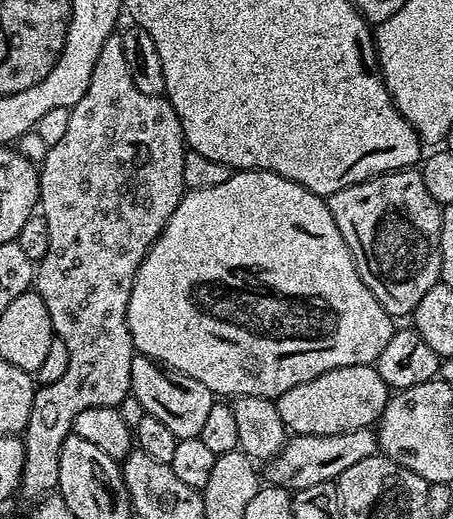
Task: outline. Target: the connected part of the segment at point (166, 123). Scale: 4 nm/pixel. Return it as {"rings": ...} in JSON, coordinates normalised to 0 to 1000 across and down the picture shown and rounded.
{"rings":[[[269,69],[232,75],[214,121],[205,121],[196,168],[188,168],[188,183],[155,212],[141,264],[108,281],[84,320],[84,401],[99,430],[108,430],[108,484],[82,507],[73,557],[99,576],[121,647],[152,674],[152,707],[126,738],[79,748],[64,815],[46,836],[55,892],[40,948],[53,950],[68,969],[128,944],[130,871],[141,846],[159,840],[161,807],[196,784],[258,784],[289,757],[289,690],[300,678],[285,645],[280,593],[294,538],[408,370],[400,337],[408,293],[400,229],[391,229],[391,214],[382,214],[366,185],[320,183],[298,166],[276,123]]]}

